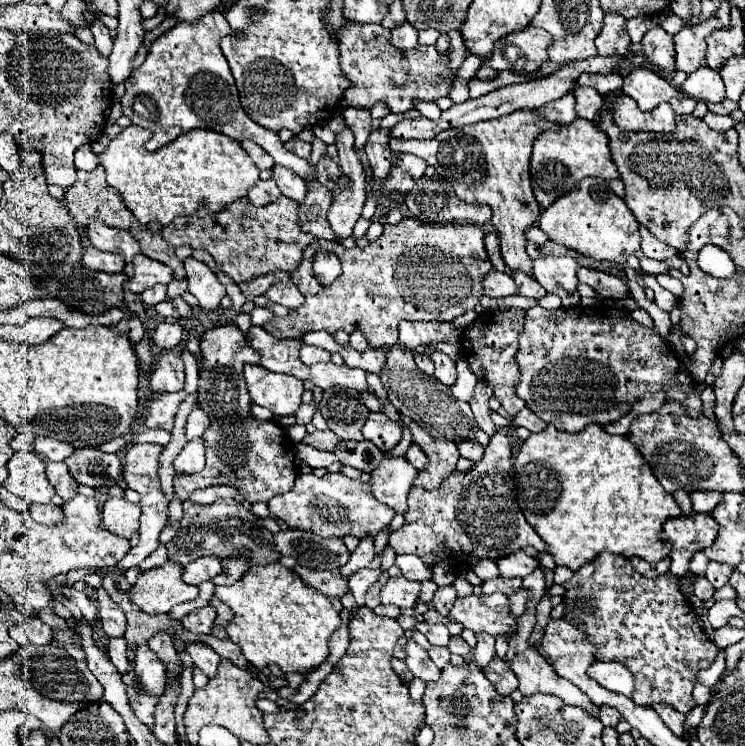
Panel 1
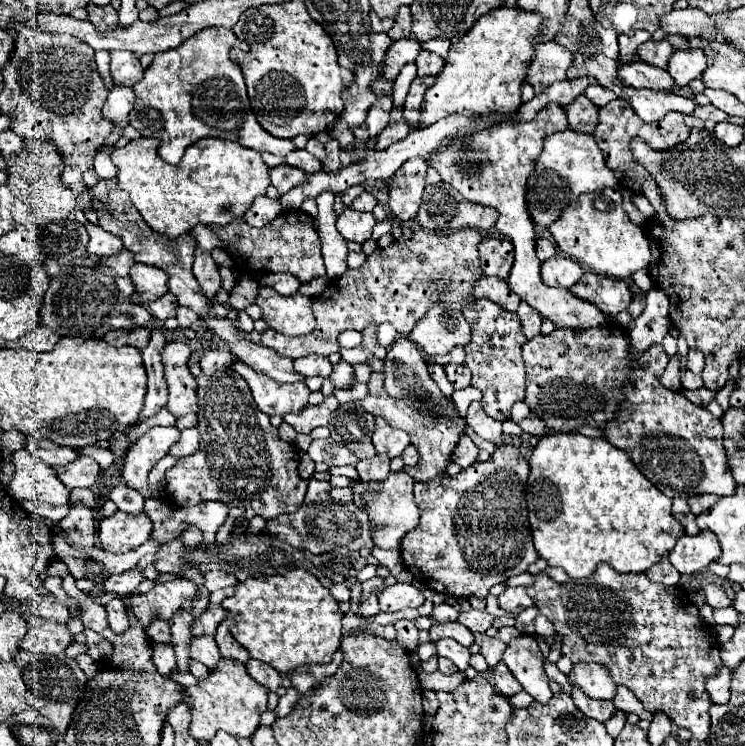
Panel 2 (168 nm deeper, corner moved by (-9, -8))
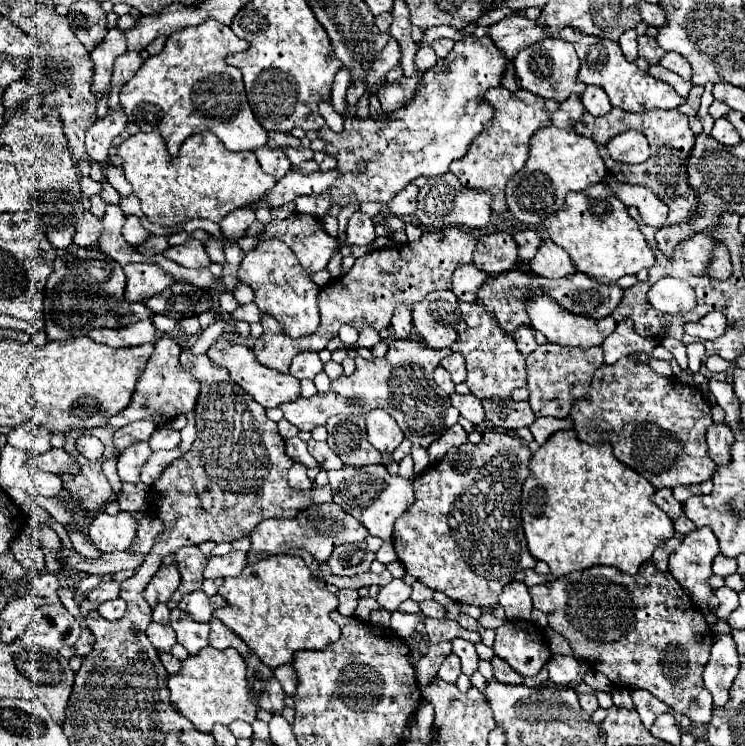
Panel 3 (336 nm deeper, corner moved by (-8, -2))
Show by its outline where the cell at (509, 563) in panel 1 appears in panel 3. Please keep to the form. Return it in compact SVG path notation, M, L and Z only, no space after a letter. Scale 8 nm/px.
M649 560L641 570L631 576L613 566L593 566L583 572L573 572L557 578L551 584L539 584L529 588L533 606L547 614L549 626L563 634L573 652L583 656L591 670L597 670L609 678L615 688L649 690L663 700L673 712L687 716L693 722L707 724L713 712L713 698L703 686L703 668L709 662L713 636L703 614L695 608L689 594L671 578L669 572L659 572L655 562Z

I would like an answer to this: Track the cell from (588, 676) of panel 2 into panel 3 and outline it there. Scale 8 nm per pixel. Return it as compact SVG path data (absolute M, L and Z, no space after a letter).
M553 654L547 662L547 670L549 670L549 680L553 684L567 686L581 676L581 662L577 662L573 656Z

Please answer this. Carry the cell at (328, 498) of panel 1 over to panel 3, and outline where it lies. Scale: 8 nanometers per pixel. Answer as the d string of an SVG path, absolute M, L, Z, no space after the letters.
M321 504L311 506L309 510L301 512L295 520L263 520L251 532L251 552L269 552L269 554L283 554L289 550L307 550L317 562L327 562L333 548L345 542L361 542L369 536L365 526L361 526L353 516L345 514L337 504Z

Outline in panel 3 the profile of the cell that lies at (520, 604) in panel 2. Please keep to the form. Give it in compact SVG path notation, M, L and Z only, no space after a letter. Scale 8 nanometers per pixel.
M509 582L501 596L499 596L499 604L505 608L505 614L509 620L529 620L531 618L531 596L529 590L523 582Z

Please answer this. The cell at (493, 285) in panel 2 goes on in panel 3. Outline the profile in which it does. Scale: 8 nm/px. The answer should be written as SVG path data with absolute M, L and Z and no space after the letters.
M465 264L459 266L453 272L453 294L461 300L461 302L473 302L477 300L477 290L481 288L481 284L489 278L487 272L475 268L473 264Z

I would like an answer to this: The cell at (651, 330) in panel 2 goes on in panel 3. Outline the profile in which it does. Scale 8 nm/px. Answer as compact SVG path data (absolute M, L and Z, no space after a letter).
M625 356L615 364L603 364L589 386L589 394L575 402L569 412L573 422L573 432L581 442L587 444L601 444L607 442L613 448L617 460L625 466L633 468L637 474L645 476L657 490L661 488L675 488L675 486L691 486L711 480L717 466L709 460L705 432L713 424L711 420L711 406L705 400L705 394L695 388L681 384L675 378L665 378L653 372L645 364L637 364L633 358Z

